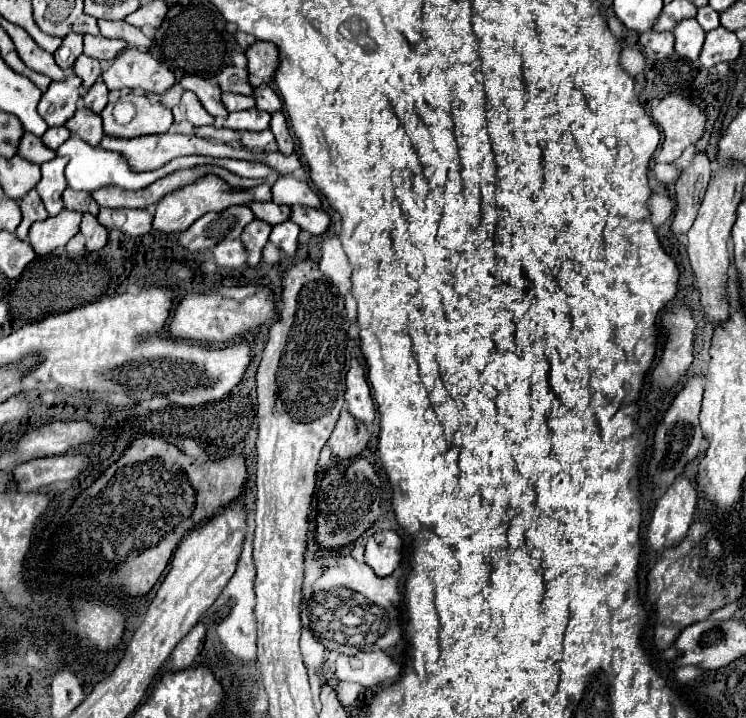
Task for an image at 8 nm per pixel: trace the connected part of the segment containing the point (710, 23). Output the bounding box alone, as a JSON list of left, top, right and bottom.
[696,7,720,31]

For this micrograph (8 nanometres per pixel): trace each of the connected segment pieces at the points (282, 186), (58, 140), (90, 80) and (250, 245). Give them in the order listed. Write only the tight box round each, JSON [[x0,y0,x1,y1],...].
[[272,177,322,209],[42,127,70,149],[72,55,102,89],[242,219,272,267]]

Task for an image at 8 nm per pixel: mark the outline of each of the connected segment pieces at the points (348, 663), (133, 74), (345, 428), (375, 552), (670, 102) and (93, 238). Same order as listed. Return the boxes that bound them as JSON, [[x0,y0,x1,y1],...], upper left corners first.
[[336,651,400,687],[102,47,174,93],[328,409,370,461],[364,531,404,577],[652,95,704,163],[80,213,108,251]]

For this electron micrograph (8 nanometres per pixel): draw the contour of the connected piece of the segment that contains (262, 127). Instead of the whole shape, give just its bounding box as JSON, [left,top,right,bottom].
[224,109,270,131]

